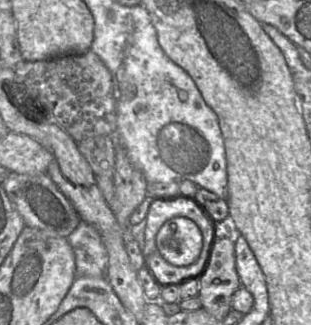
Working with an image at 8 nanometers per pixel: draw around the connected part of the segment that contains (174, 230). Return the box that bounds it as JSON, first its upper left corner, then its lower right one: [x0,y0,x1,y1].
[156,217,202,266]

